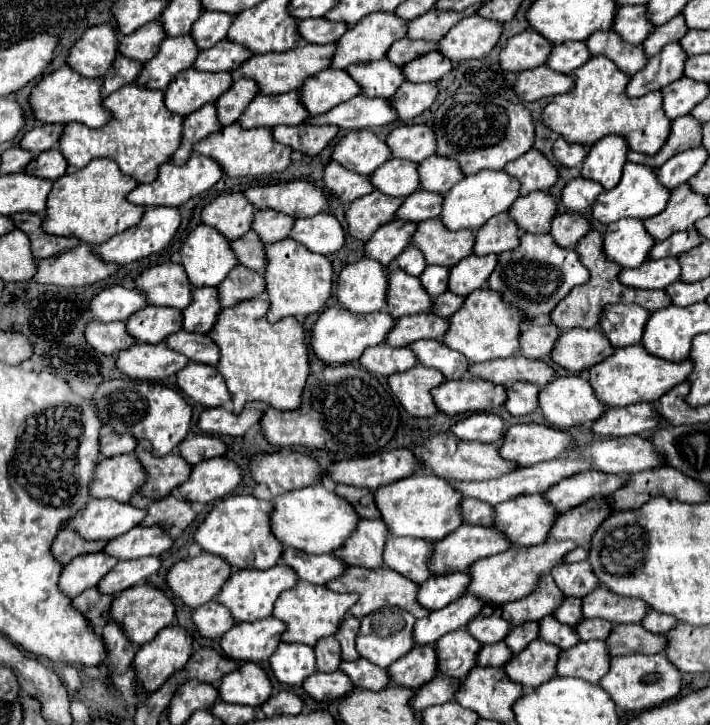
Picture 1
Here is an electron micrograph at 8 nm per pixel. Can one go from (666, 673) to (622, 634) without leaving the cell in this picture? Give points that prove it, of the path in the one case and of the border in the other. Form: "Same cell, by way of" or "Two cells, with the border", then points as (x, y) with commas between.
Two cells, with the border (610, 658), (618, 657), (621, 655), (652, 655), (664, 653)

